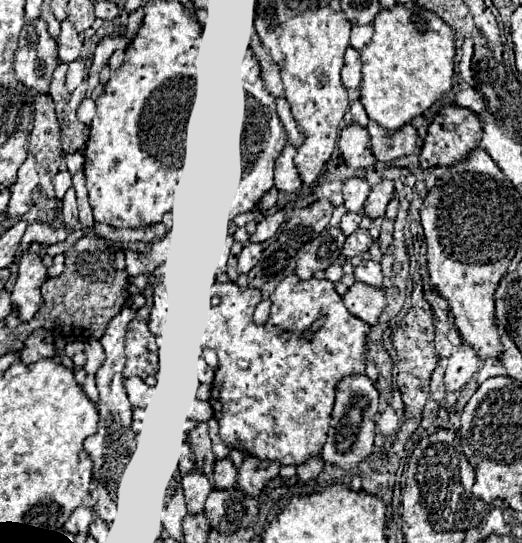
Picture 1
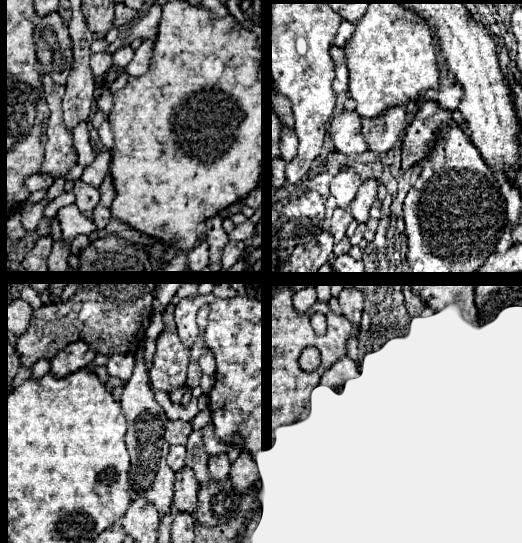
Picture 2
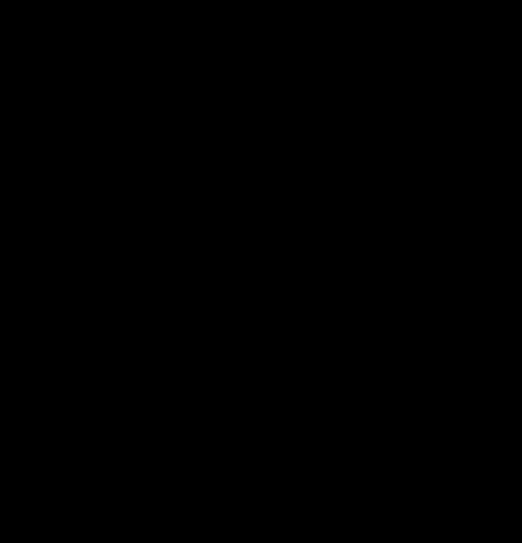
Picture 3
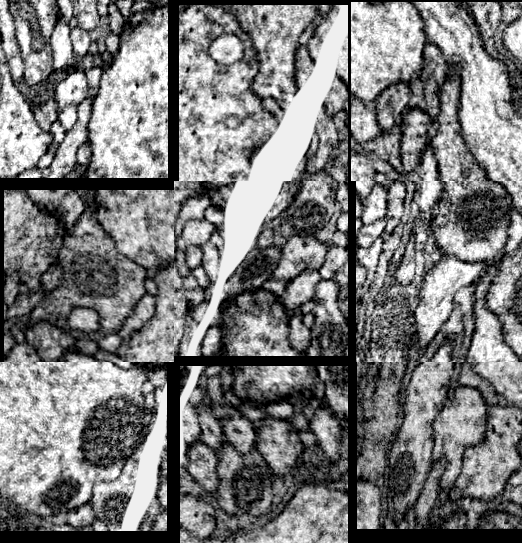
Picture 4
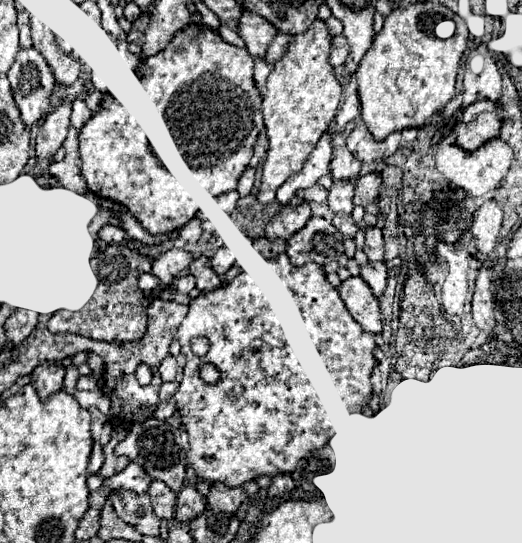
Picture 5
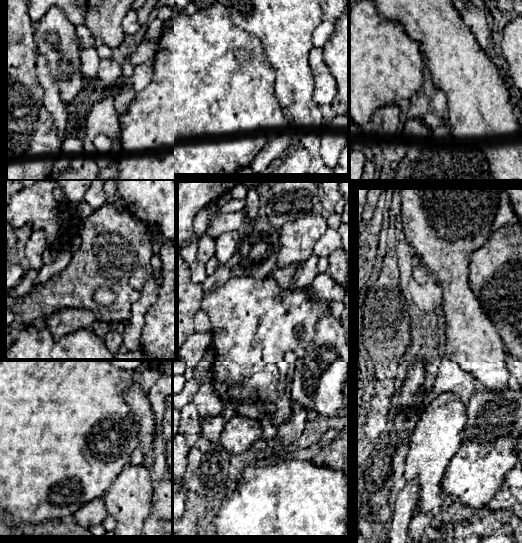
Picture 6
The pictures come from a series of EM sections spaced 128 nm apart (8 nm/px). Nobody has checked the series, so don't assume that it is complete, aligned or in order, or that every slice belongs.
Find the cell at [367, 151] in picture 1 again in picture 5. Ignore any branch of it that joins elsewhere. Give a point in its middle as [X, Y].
[345, 166]

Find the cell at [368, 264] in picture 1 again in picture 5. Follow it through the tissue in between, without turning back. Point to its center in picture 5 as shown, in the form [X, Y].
[375, 273]

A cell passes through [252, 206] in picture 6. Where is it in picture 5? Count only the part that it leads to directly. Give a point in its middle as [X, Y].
[246, 182]

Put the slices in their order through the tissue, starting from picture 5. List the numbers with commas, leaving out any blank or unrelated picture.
5, 1, 2, 6, 4

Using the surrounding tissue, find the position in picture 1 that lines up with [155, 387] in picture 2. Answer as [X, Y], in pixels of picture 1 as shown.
[128, 370]

